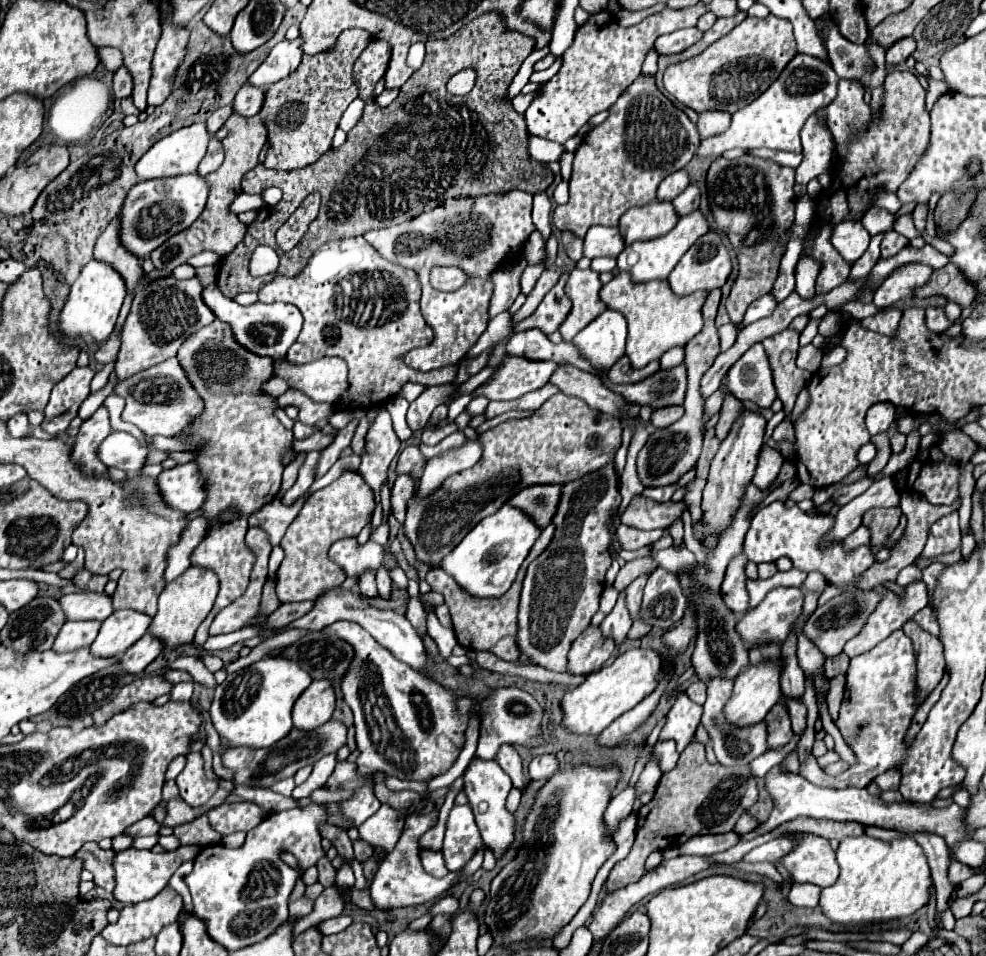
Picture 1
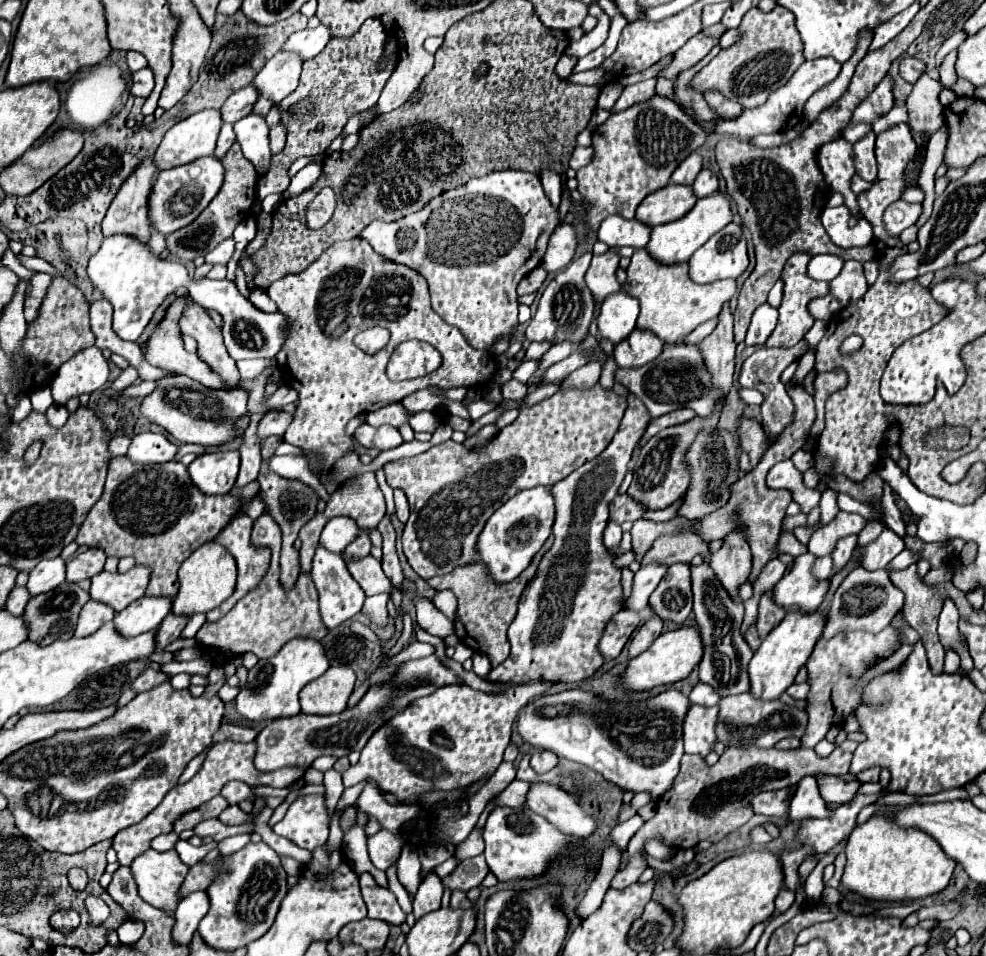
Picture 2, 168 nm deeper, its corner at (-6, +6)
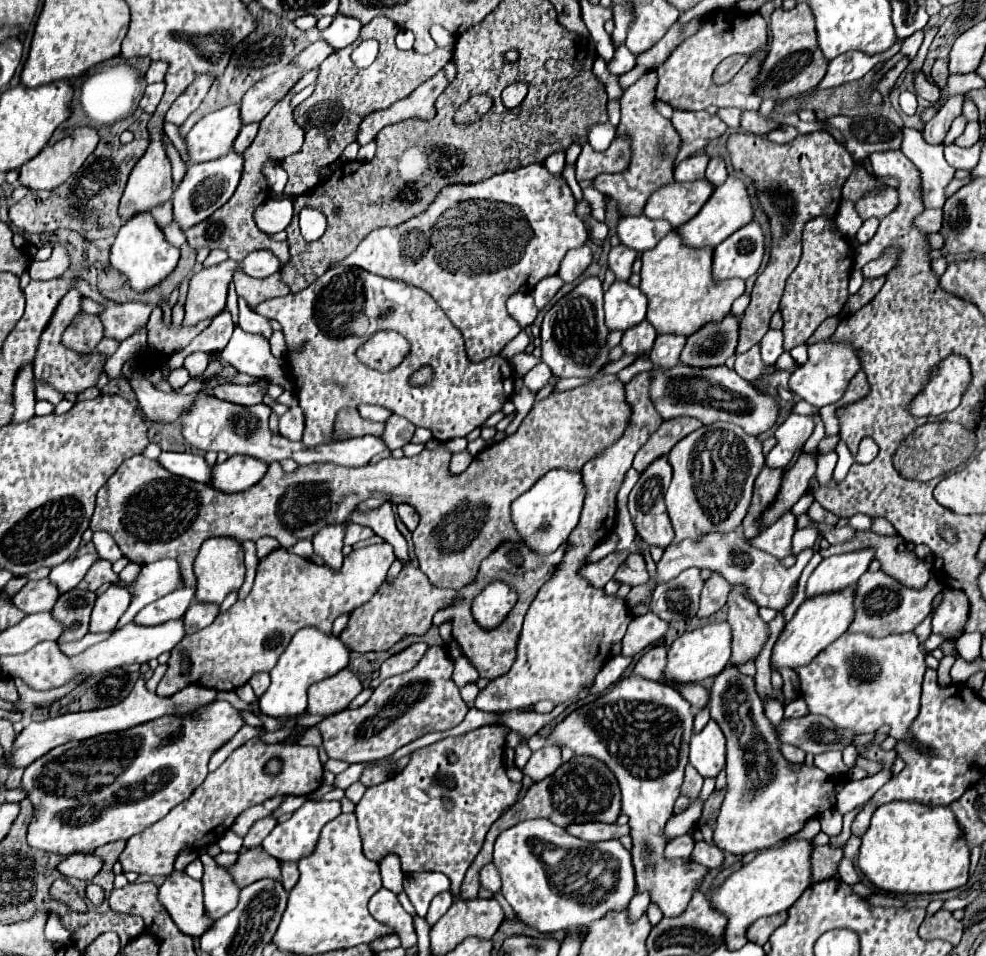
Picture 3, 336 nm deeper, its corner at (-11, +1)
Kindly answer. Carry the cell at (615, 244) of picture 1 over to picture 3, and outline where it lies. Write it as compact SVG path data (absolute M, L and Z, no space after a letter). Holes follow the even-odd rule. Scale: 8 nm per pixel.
M645 215L639 217L623 217L617 227L617 235L623 245L637 249L637 251L647 251L653 249L667 233L671 225L665 219L649 219Z

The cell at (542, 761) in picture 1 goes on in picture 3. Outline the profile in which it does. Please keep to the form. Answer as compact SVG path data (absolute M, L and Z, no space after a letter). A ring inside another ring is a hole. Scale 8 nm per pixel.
M555 745L543 747L531 755L527 765L523 767L523 775L531 777L533 781L541 781L549 777L561 765L561 751Z

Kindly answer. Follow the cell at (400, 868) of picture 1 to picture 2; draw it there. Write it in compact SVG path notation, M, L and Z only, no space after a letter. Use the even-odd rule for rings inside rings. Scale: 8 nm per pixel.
M474 856L456 866L456 870L442 878L442 886L448 890L462 890L468 892L470 888L476 888L482 884L484 876L488 874L488 864L484 856Z

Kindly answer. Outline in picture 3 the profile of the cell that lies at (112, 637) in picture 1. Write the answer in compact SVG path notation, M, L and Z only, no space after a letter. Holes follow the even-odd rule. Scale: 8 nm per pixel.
M181 587L175 589L173 593L149 603L147 607L143 607L137 617L135 623L139 625L159 625L171 619L179 619L185 615L185 611L189 609L191 601L195 599L195 587Z

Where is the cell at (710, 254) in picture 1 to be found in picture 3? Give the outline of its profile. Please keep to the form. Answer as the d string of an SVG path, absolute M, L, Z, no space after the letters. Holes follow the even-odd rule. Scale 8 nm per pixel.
M751 221L741 231L727 237L715 247L713 255L713 277L749 279L757 273L765 253L765 235L757 221Z

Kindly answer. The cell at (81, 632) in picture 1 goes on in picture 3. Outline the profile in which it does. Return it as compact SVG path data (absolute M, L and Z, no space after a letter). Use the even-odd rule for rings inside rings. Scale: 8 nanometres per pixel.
M111 585L103 595L97 597L93 613L91 613L91 633L113 631L119 617L127 611L131 603L131 593L119 585Z

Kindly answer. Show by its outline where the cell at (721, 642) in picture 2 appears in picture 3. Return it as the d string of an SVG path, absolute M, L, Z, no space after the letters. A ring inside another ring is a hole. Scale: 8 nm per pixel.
M727 665L713 683L709 711L727 739L727 793L713 827L715 847L733 855L767 849L799 833L809 819L835 807L835 795L845 783L845 775L827 775L807 763L793 769L779 751L777 733L763 713L751 677Z

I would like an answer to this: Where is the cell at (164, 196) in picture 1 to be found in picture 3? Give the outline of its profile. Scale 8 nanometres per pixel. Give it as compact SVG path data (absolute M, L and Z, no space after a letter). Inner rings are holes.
M229 151L225 157L219 157L213 161L191 165L187 169L185 179L173 193L173 219L183 229L189 229L189 227L205 221L207 217L211 217L213 211L223 207L235 193L239 179L241 179L241 171L243 171L243 155L239 155L235 151Z

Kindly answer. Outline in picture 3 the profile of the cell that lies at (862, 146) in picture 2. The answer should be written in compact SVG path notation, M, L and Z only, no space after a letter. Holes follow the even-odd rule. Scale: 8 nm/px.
M885 187L883 191L873 191L867 197L863 197L861 201L857 201L857 213L863 221L877 217L883 219L889 213L893 213L899 205L899 195L895 189Z

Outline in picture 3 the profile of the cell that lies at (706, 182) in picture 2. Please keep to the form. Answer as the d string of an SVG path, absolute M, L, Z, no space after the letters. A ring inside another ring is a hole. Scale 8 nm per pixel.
M713 157L713 159L709 161L709 165L707 165L705 179L707 179L711 185L719 187L719 185L725 181L725 177L727 177L727 169L725 169L723 157Z

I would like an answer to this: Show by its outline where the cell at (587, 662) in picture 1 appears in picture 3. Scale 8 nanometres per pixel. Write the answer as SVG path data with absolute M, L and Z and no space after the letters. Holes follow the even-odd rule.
M653 611L635 617L623 637L623 655L637 655L645 647L655 645L667 633L669 623L661 621Z

